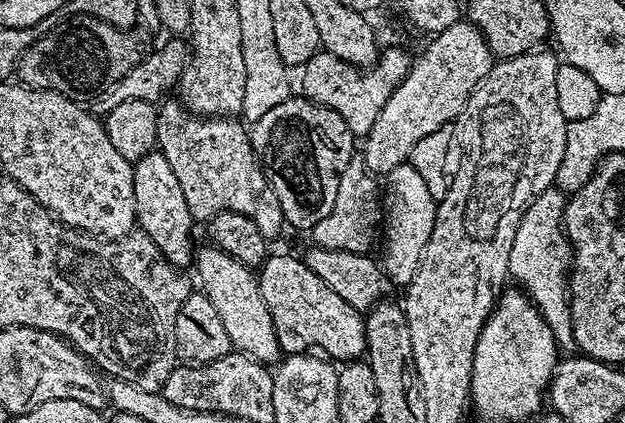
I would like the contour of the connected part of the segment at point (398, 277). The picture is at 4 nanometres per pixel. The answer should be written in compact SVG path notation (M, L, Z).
M406 161L394 168L382 182L382 246L384 242L384 258L382 265L388 275L389 283L406 288L414 280L420 267L422 256L426 252L426 244L430 240L430 232L434 232L436 207L438 200L430 196L430 188L422 181L412 163Z

